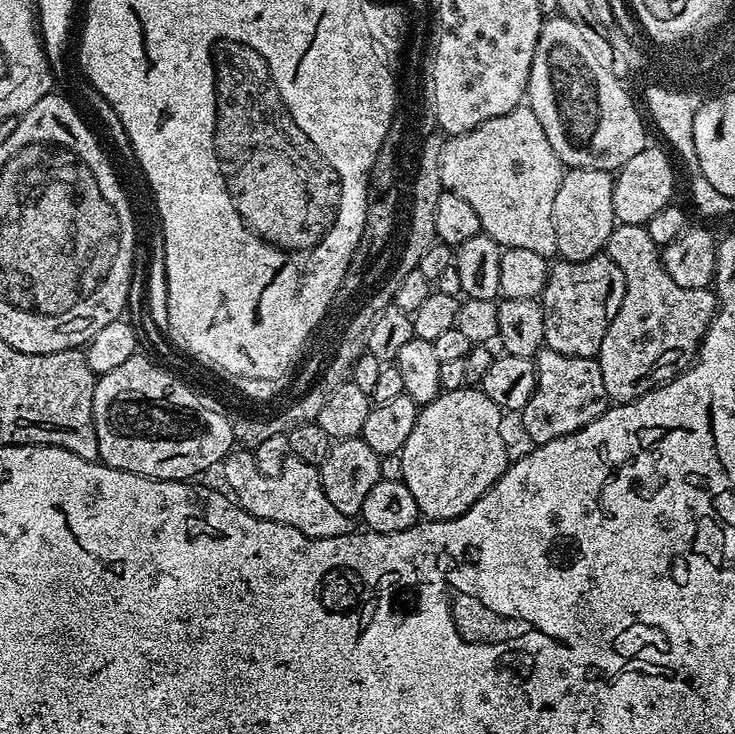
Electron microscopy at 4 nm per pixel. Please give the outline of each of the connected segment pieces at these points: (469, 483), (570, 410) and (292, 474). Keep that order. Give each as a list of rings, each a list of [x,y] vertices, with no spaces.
[[[476,386],[441,391],[439,396],[419,409],[410,436],[404,448],[398,453],[400,472],[404,485],[414,494],[421,517],[429,520],[458,518],[468,508],[473,508],[495,486],[504,471],[508,469],[510,455],[504,432],[500,429],[502,410],[483,390]]]
[[[549,348],[541,349],[536,356],[536,390],[531,401],[520,413],[522,426],[532,444],[539,446],[569,436],[590,422],[603,417],[610,407],[605,388],[604,372],[593,357],[563,355]]]
[[[288,458],[279,465],[276,476],[267,476],[266,473],[260,472],[261,465],[251,459],[232,459],[223,461],[224,480],[236,491],[234,496],[240,507],[246,509],[250,515],[294,526],[313,540],[345,536],[347,532],[353,531],[353,517],[342,514],[342,510],[338,510],[338,506],[334,506],[334,502],[326,498],[326,490],[320,481],[317,465],[297,458]]]

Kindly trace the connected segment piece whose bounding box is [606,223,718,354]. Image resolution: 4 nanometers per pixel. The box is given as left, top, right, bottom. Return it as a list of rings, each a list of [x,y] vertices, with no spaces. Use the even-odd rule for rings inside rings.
[[[617,223],[608,239],[606,254],[622,270],[622,274],[626,278],[626,284],[630,284],[632,296],[638,296],[638,292],[642,296],[650,296],[650,284],[654,284],[652,296],[676,300],[674,302],[676,304],[676,318],[678,318],[678,324],[680,324],[680,330],[682,330],[678,353],[695,353],[700,341],[708,333],[708,327],[712,325],[712,319],[716,317],[718,311],[715,291],[712,288],[686,290],[682,286],[678,286],[678,282],[674,282],[674,278],[670,278],[670,274],[666,274],[664,264],[660,260],[661,249],[651,238],[647,227],[643,224]],[[638,286],[640,286],[640,290],[636,290]]]

